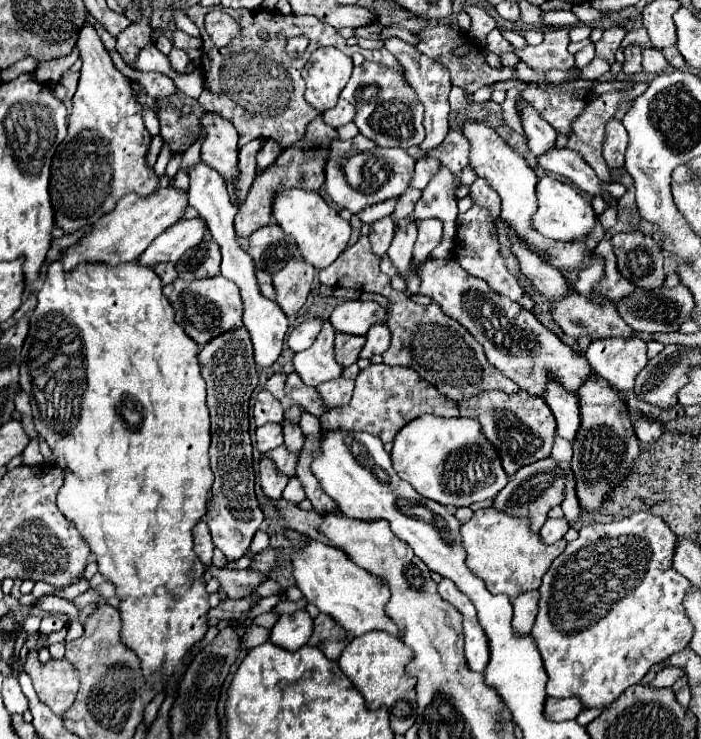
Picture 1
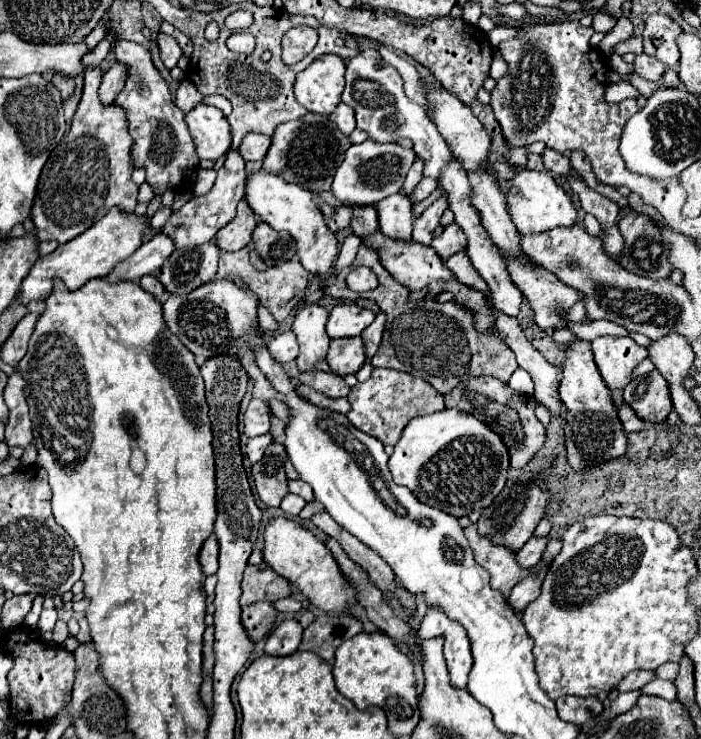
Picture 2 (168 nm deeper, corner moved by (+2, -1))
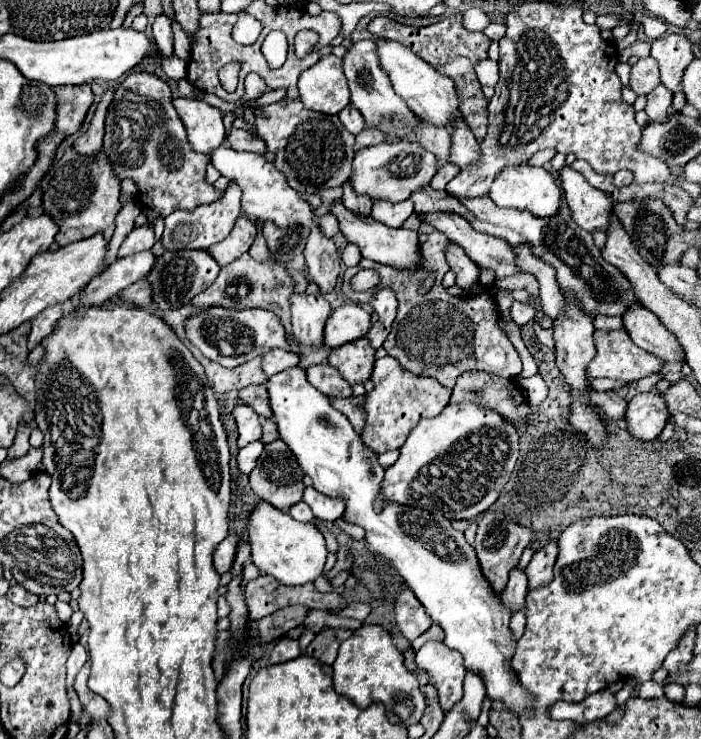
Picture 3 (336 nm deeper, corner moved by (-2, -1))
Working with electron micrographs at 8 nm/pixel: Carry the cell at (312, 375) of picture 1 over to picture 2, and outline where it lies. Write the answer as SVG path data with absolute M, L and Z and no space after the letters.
M311 304L297 312L293 322L293 332L299 340L299 356L297 356L297 368L299 372L315 372L315 364L327 358L329 350L329 334L325 330L329 312L319 306Z

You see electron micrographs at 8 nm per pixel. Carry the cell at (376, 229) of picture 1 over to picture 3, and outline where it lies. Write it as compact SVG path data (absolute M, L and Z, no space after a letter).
M349 180L343 184L343 198L341 198L341 202L343 202L345 208L349 208L351 212L363 214L363 216L369 216L371 204L373 204L367 194L357 194L357 192L351 188Z

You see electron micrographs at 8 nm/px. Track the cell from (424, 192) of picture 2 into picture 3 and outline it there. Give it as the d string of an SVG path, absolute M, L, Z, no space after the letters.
M445 164L437 174L435 174L435 180L431 180L431 188L433 190L443 190L459 172L459 166L455 168L455 164Z

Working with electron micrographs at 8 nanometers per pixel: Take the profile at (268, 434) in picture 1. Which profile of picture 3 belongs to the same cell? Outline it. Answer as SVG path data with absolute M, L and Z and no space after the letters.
M259 440L247 444L245 448L241 448L239 454L237 454L237 466L239 466L239 470L241 470L243 474L249 474L249 472L255 468L257 458L259 458L261 452L263 452L263 444L261 444Z

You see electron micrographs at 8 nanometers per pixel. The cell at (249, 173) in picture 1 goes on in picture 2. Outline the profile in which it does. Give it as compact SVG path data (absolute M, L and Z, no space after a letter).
M229 150L225 164L217 172L217 180L215 180L213 190L207 192L205 196L195 196L179 212L173 212L171 218L165 222L165 226L161 228L161 232L171 236L179 248L199 246L203 242L209 242L235 216L237 204L243 200L245 184L247 184L245 160L237 150Z

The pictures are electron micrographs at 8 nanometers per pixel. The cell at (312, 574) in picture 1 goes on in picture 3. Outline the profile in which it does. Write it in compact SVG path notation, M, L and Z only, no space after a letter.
M259 502L249 514L245 530L251 546L251 562L261 574L271 574L287 586L315 582L315 578L323 574L327 548L323 534L313 524L297 522L287 512L281 512L267 502Z

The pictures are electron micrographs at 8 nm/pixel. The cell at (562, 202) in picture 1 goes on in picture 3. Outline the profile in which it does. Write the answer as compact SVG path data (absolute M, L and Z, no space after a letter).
M521 164L521 166L507 166L503 168L495 182L491 184L489 198L499 204L499 208L515 208L515 210L527 210L533 216L547 218L555 216L559 210L561 202L561 192L555 184L555 178L545 170L545 168L535 168L531 164Z

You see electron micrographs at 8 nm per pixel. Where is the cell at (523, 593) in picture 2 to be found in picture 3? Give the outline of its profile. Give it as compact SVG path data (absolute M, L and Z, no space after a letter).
M557 540L547 542L541 550L537 550L531 558L531 562L525 568L525 574L529 578L529 588L537 588L539 584L549 584L553 576L553 564L559 554Z

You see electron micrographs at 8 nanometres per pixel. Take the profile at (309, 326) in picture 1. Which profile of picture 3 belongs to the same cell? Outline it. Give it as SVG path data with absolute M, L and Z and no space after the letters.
M279 348L263 354L263 362L261 362L261 368L267 376L273 376L277 372L283 372L291 366L297 366L299 364L299 356L295 352L283 352Z

